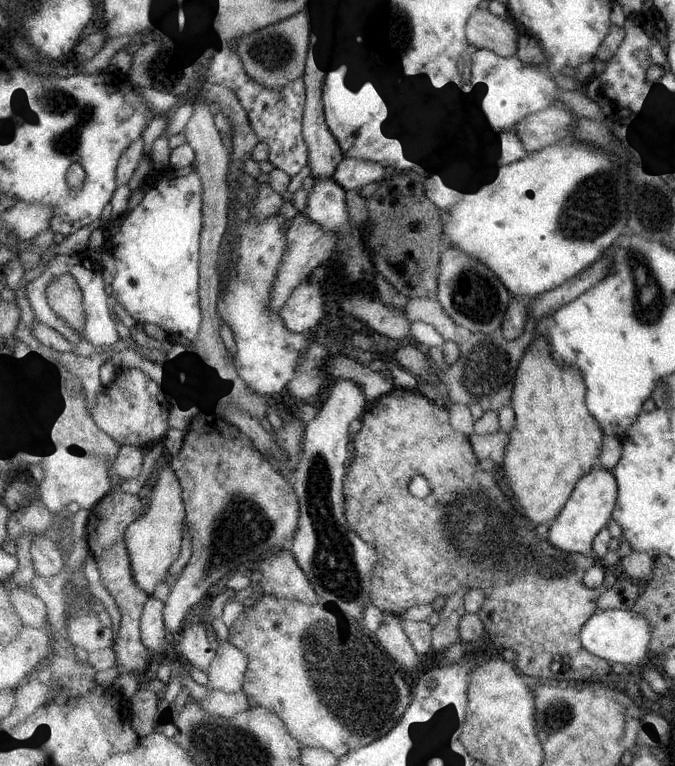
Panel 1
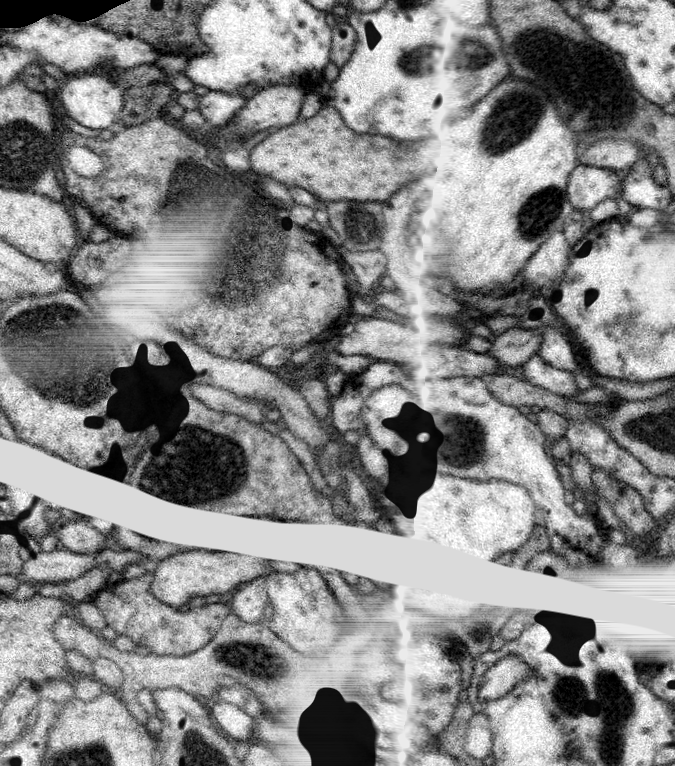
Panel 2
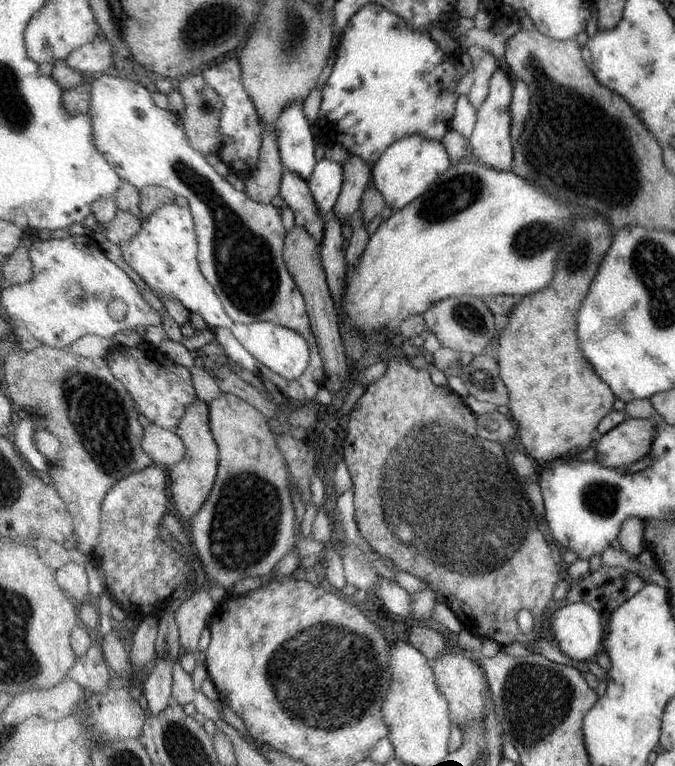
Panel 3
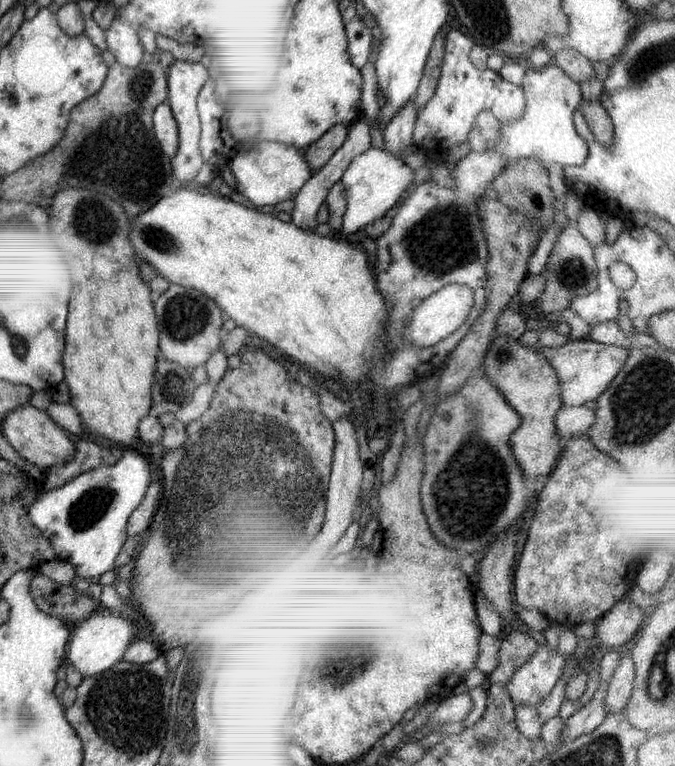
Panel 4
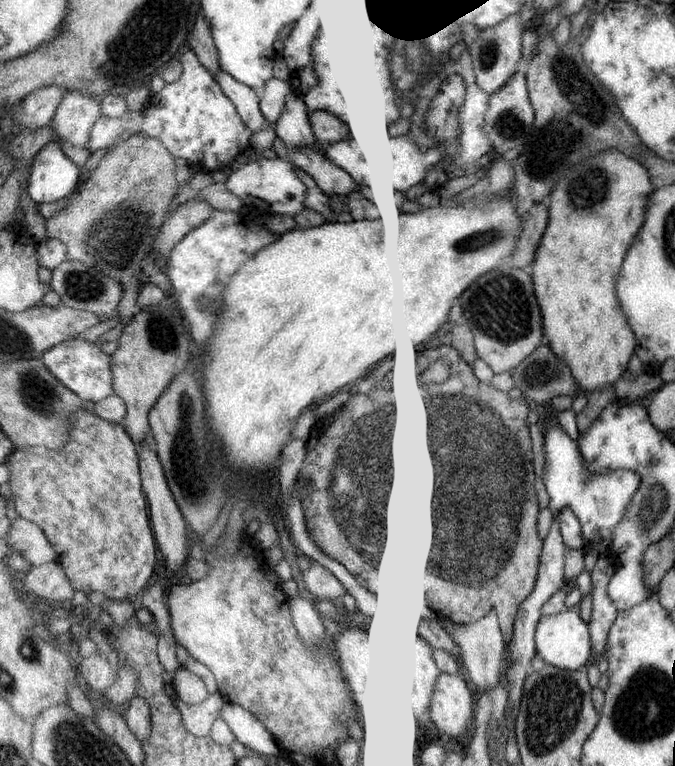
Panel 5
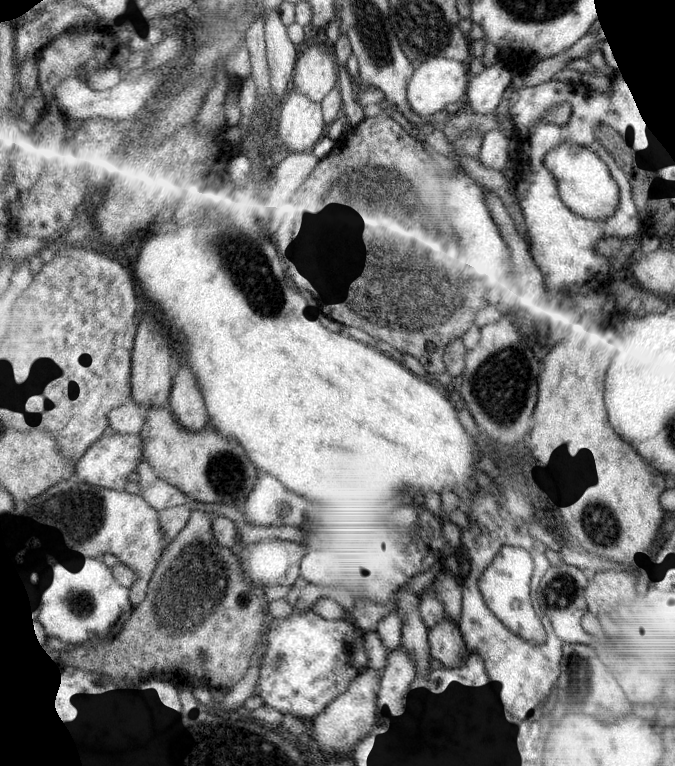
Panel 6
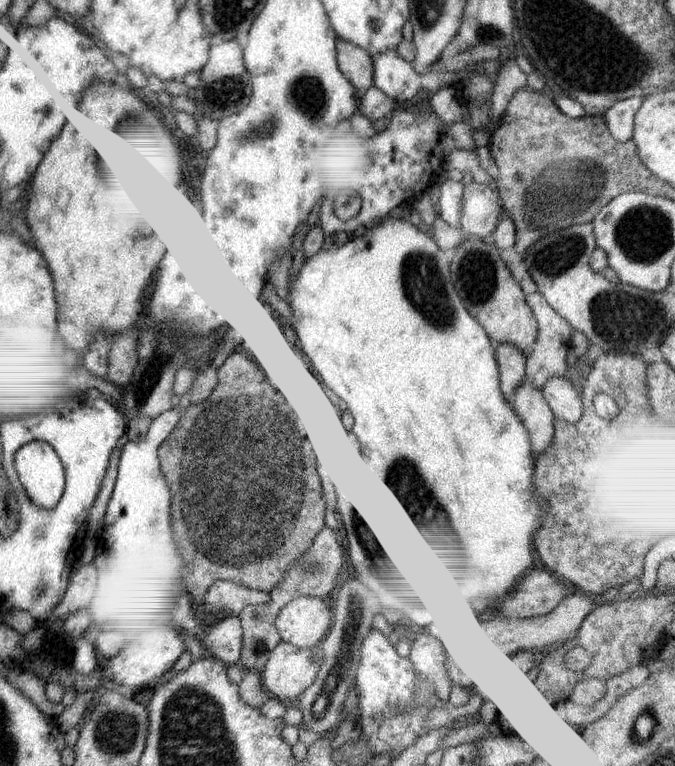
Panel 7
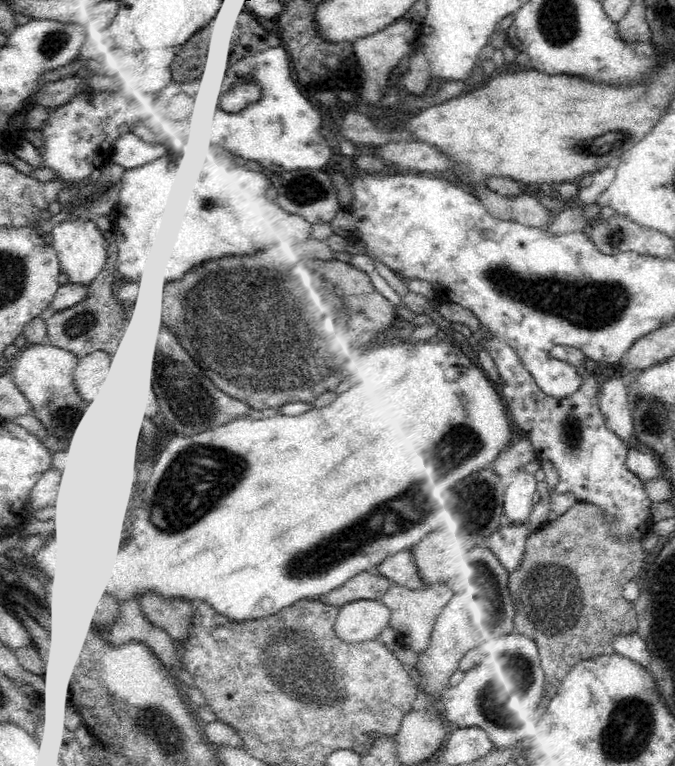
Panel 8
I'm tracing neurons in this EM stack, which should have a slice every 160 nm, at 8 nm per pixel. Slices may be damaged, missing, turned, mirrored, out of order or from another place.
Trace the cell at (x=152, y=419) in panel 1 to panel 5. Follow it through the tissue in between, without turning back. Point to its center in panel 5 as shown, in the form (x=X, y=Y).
(x=80, y=367)

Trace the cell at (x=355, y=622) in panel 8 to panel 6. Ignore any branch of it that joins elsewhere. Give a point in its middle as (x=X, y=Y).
(x=127, y=417)

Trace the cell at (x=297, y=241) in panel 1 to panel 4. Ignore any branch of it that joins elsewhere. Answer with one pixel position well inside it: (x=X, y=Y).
(x=322, y=149)

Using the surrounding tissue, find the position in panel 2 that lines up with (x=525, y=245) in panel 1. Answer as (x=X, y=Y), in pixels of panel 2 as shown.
(x=480, y=166)

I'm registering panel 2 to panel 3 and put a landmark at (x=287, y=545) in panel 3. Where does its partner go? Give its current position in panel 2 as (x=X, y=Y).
(x=189, y=427)

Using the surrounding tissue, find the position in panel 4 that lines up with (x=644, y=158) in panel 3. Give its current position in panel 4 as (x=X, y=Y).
(x=29, y=162)

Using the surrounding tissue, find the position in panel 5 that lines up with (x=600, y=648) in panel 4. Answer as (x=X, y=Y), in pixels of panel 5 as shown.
(x=81, y=619)

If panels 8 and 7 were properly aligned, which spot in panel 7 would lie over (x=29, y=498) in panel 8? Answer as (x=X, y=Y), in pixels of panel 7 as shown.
(x=429, y=674)

